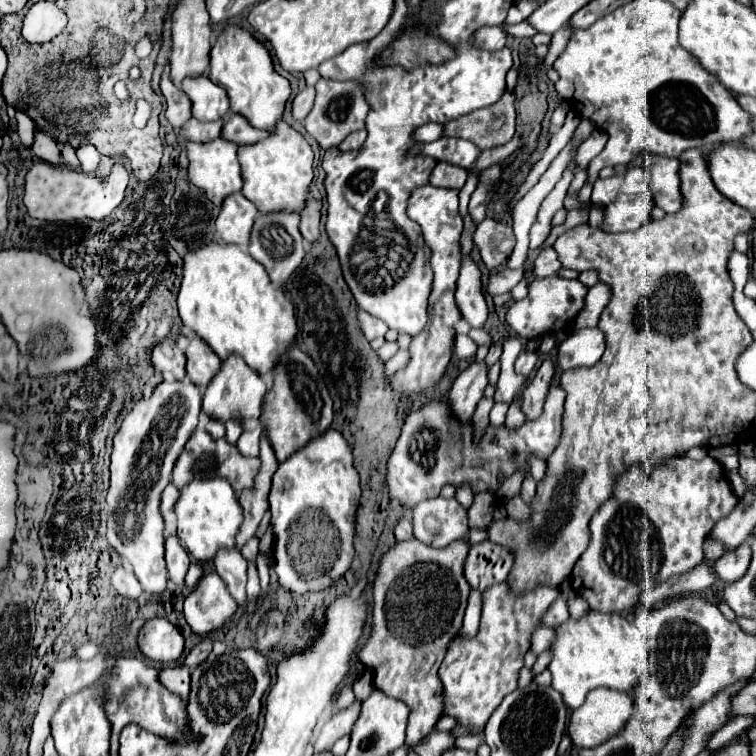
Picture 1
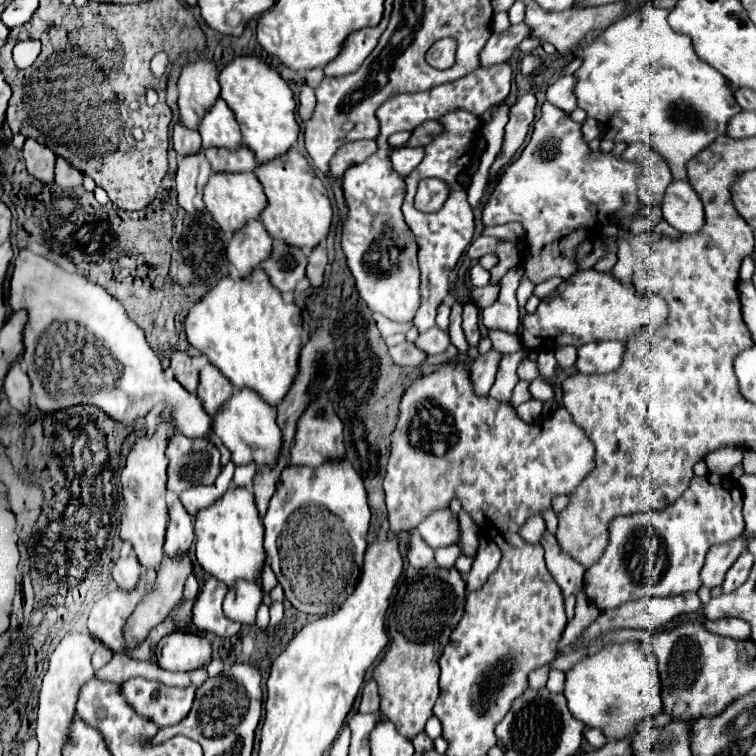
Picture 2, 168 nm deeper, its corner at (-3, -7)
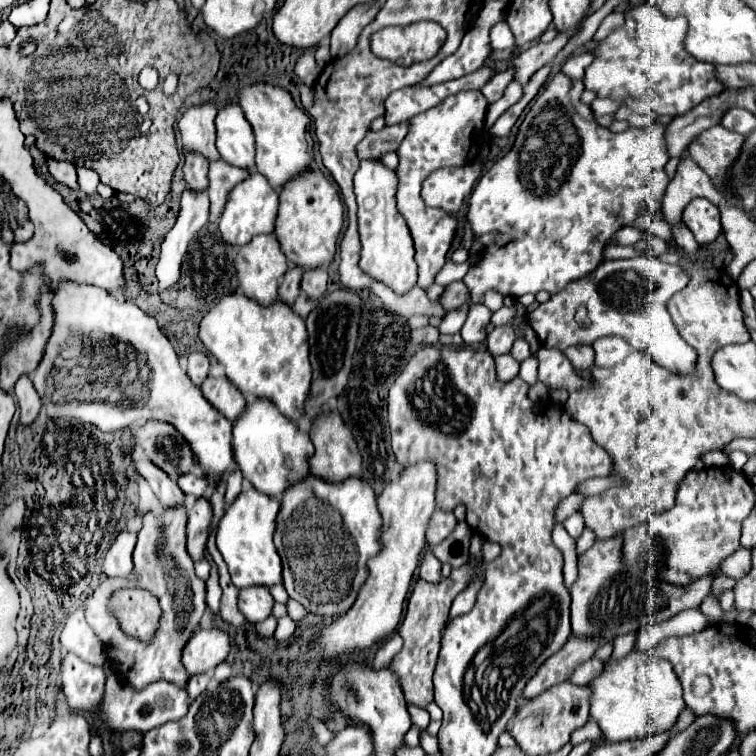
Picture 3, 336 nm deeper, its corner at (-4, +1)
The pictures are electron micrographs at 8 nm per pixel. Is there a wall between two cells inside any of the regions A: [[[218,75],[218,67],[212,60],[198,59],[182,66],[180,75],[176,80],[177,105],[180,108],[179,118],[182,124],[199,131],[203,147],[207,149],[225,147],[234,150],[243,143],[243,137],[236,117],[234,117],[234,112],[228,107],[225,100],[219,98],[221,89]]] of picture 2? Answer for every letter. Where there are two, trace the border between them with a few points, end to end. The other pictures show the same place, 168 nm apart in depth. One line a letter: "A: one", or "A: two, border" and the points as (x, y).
A: two, border (218, 98), (200, 116), (197, 128)

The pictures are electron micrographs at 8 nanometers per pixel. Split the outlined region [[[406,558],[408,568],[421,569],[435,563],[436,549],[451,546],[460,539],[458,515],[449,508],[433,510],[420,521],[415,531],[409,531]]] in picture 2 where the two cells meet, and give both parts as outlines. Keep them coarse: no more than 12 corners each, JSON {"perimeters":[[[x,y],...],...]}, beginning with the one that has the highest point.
{"perimeters":[[[433,510],[417,532],[434,550],[460,539],[458,515]],[[417,530],[409,531],[408,568],[435,563],[435,550],[425,544]]]}

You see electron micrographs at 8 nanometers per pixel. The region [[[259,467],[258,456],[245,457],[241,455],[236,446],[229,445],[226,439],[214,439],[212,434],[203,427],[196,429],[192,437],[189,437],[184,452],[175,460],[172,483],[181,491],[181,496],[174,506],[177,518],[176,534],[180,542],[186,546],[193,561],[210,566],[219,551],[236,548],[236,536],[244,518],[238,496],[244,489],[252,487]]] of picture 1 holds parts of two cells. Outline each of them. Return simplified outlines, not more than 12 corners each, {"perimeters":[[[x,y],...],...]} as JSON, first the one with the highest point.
{"perimeters":[[[203,427],[189,437],[172,483],[223,478],[236,495],[251,488],[258,456],[245,457]],[[223,478],[192,481],[174,506],[176,534],[210,566],[236,548],[244,518]]]}

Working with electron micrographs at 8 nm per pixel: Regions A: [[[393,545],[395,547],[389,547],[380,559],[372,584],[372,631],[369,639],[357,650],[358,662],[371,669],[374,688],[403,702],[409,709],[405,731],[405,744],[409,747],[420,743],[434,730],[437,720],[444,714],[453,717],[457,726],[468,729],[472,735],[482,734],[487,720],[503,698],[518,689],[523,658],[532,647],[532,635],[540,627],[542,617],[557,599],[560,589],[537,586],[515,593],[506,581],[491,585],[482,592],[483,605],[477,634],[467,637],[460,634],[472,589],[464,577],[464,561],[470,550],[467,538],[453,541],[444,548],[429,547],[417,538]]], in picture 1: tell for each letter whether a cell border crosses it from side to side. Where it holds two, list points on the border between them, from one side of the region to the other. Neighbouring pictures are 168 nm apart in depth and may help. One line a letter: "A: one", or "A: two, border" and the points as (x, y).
A: two, border (459, 634), (446, 646), (444, 657), (437, 669), (442, 685), (441, 710), (444, 713)

